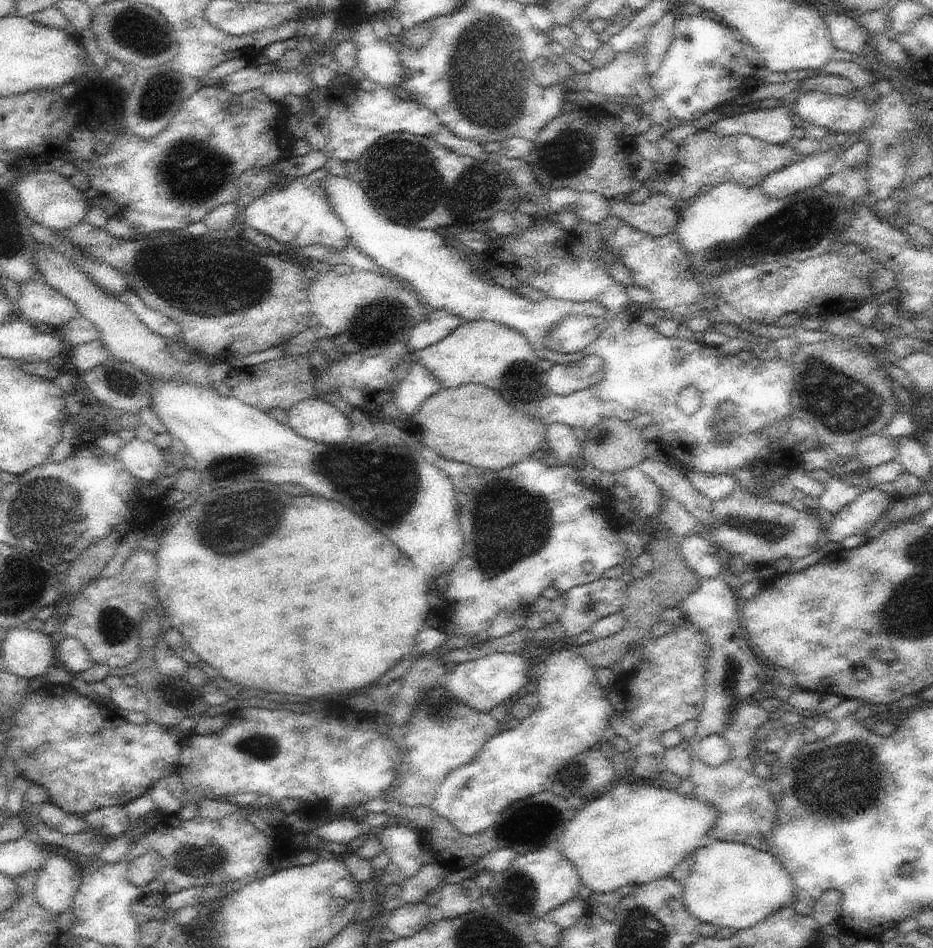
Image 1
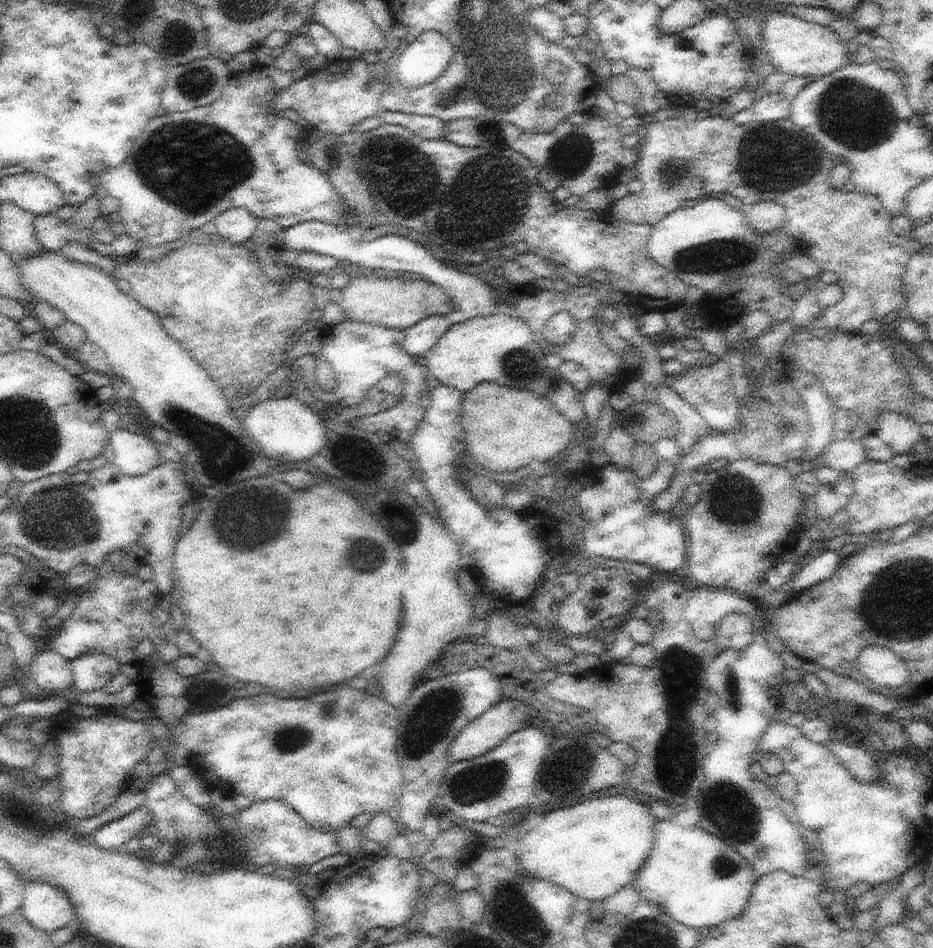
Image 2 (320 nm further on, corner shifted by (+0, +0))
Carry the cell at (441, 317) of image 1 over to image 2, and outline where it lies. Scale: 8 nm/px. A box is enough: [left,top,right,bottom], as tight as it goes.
[404,315,452,356]

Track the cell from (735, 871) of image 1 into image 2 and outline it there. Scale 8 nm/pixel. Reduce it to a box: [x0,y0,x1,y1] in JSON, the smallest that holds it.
[635,820,758,930]

